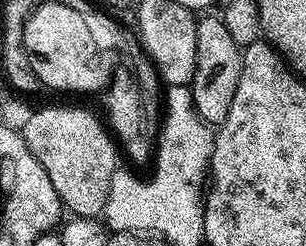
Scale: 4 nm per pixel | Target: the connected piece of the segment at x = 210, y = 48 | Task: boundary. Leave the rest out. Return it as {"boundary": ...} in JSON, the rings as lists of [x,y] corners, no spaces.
{"boundary":[[[210,16],[197,19],[196,72],[189,88],[194,97],[194,107],[202,121],[211,128],[217,128],[228,116],[228,108],[232,108],[232,96],[236,96],[236,84],[242,71],[242,50],[228,34],[221,17],[206,17]]]}

